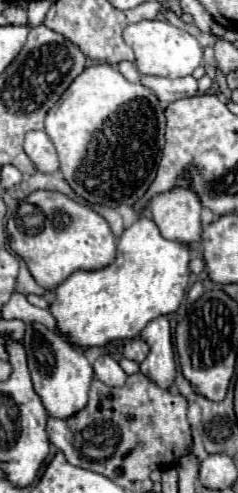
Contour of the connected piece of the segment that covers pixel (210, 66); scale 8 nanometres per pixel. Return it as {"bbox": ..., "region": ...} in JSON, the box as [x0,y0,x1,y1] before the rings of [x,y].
{"bbox":[203,47,217,81],"region":[[[207,47],[205,51],[203,51],[203,55],[205,55],[205,71],[207,71],[207,75],[215,81],[215,77],[217,77],[217,63],[215,63],[215,57],[213,57],[213,49],[211,47]]]}

